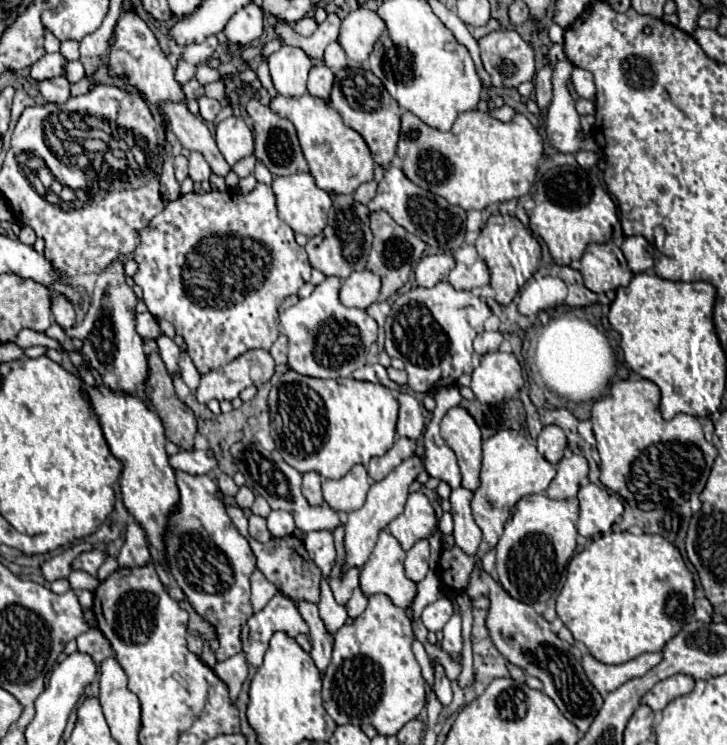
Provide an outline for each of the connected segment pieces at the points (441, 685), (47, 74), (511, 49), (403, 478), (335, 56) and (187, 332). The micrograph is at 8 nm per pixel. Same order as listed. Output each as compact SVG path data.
M440 666L434 668L436 670L436 680L434 680L434 692L440 700L442 706L448 706L452 702L452 688L450 688L450 680L444 676L444 670Z
M60 52L44 54L30 70L30 76L38 82L50 80L56 76L66 76L66 58Z
M492 30L490 34L478 40L480 56L486 72L492 78L494 88L518 88L522 82L534 78L534 52L532 46L526 44L518 32L514 30Z
M412 456L408 460L404 460L398 468L394 468L384 480L372 484L370 492L368 492L368 498L366 498L366 504L360 508L360 510L354 510L348 514L348 520L344 524L346 528L346 536L344 536L344 548L346 548L346 566L344 570L348 570L350 566L364 566L364 562L368 560L374 544L376 544L376 538L378 538L378 532L380 530L386 530L388 524L398 516L402 514L404 510L404 504L406 504L406 498L408 498L408 488L410 484L416 480L416 476L424 470L424 462L420 456Z
M338 42L328 44L328 48L326 48L326 52L324 52L324 64L326 64L328 68L332 68L332 70L340 70L340 68L346 68L346 66L348 66L346 54L344 54L344 50L340 48Z
M256 184L256 188L248 194L240 194L240 192L216 192L216 190L210 190L206 194L196 194L196 192L190 192L190 194L182 194L178 200L174 202L168 202L166 208L152 218L152 222L142 228L138 232L140 236L140 244L136 246L134 250L134 260L138 264L138 272L132 276L136 286L142 288L142 296L144 296L144 302L150 310L152 316L156 318L162 318L162 320L168 320L174 324L176 332L184 338L186 342L186 350L194 362L194 366L198 368L200 376L204 376L206 372L210 370L216 370L224 364L228 364L230 360L238 358L240 354L244 354L246 350L254 350L254 348L264 348L268 350L276 338L278 338L278 306L292 294L298 292L298 288L302 284L306 284L310 280L310 272L312 272L312 266L308 262L308 254L302 246L296 244L294 240L294 232L288 224L284 224L280 218L278 218L278 210L276 210L276 196L272 192L270 186L266 184Z

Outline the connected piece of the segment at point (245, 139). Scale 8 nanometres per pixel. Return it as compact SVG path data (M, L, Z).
M230 116L216 126L216 144L226 162L234 166L238 160L252 156L252 130L244 122L244 118Z

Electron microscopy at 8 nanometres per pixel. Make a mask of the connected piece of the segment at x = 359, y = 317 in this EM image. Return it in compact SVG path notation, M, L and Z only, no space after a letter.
M326 278L322 284L314 288L314 292L306 298L300 298L294 306L286 308L280 314L280 326L282 334L288 338L288 366L290 370L312 376L312 378L348 378L356 368L366 364L366 350L376 340L376 322L358 308L346 308L338 300L340 280L338 278Z

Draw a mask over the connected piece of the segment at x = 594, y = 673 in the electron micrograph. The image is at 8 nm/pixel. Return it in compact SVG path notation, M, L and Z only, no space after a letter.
M584 654L582 658L582 666L588 674L588 680L594 684L594 688L600 694L606 692L614 692L616 688L620 688L624 682L632 680L632 678L640 678L646 672L650 672L654 666L658 666L662 662L662 654L642 654L630 662L618 664L618 666L608 666L598 662L594 656Z

